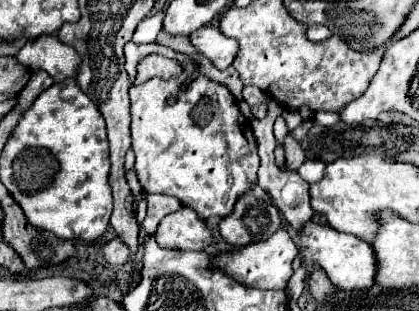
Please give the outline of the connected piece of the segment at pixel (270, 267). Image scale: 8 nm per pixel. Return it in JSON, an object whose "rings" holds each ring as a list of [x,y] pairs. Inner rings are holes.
{"rings":[[[278,229],[270,239],[252,243],[248,247],[234,249],[230,255],[218,253],[214,259],[214,265],[218,269],[224,269],[230,277],[240,281],[246,287],[256,287],[256,289],[286,289],[288,279],[292,277],[292,261],[298,255],[298,247],[290,239],[290,235],[284,229]]]}

